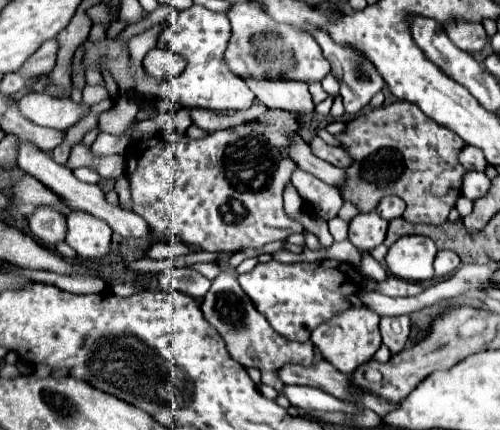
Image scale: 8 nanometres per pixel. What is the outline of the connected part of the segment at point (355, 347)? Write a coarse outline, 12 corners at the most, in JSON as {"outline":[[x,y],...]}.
{"outline":[[352,307],[310,341],[348,375],[382,343],[372,309]]}

